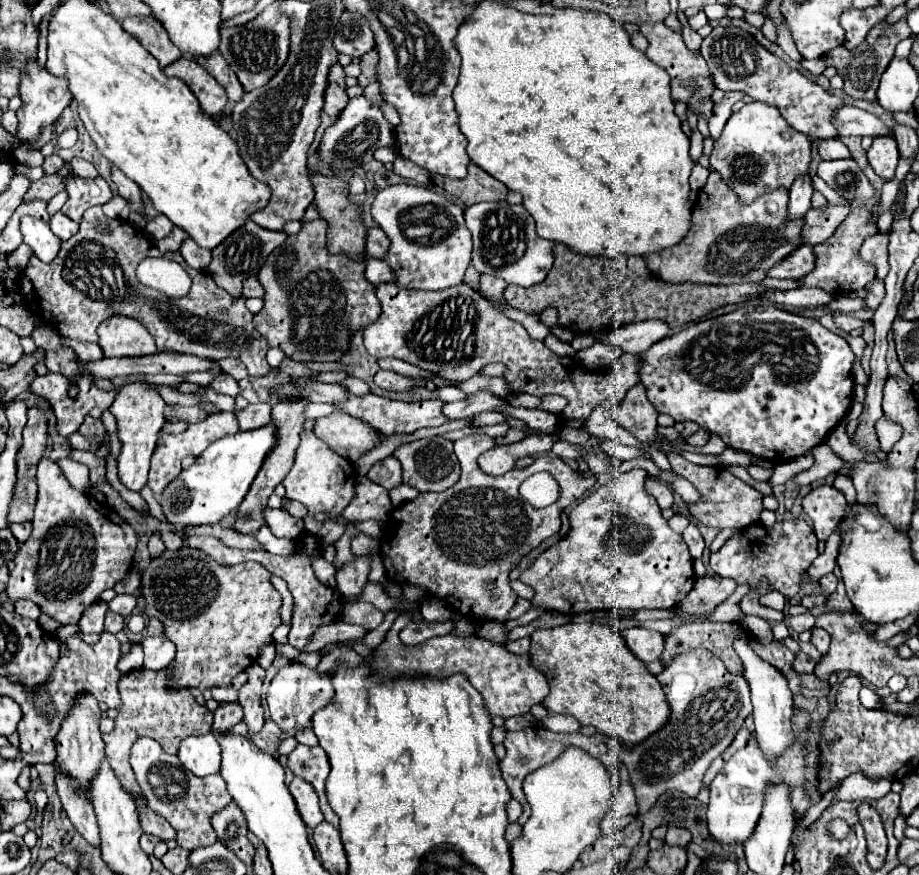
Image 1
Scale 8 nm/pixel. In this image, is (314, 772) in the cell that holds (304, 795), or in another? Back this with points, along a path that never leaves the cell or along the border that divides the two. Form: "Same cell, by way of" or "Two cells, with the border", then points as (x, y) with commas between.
Two cells, with the border (295, 777), (301, 778), (309, 785), (312, 785), (319, 798), (320, 810), (324, 815), (325, 821)

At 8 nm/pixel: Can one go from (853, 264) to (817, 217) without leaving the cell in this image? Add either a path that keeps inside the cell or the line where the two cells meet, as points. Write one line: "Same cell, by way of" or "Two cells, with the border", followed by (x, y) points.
Two cells, with the border (813, 247), (816, 244), (825, 242), (832, 236), (833, 231), (853, 210), (854, 204)

